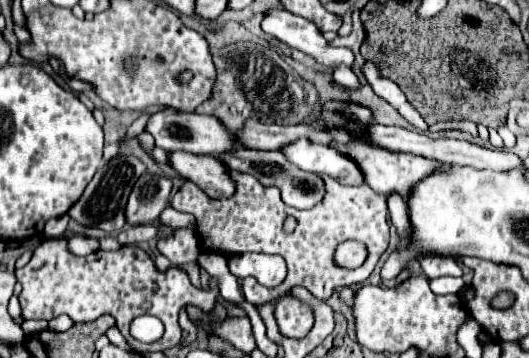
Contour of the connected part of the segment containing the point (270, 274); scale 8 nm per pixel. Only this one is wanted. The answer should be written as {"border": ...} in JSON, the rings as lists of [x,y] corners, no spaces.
{"border":[[[244,253],[244,255],[230,255],[228,267],[236,277],[256,277],[261,285],[274,288],[286,277],[286,263],[278,255],[264,255],[264,253]]]}

